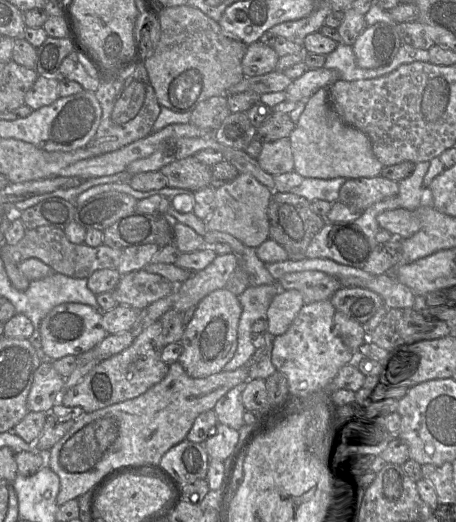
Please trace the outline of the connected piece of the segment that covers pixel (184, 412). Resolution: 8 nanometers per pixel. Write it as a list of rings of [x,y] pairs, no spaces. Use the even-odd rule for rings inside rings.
[[[174,362],[169,365],[164,379],[143,394],[93,412],[85,412],[74,419],[67,433],[46,453],[46,466],[60,479],[60,491],[56,498],[58,506],[68,500],[78,499],[89,491],[90,495],[93,494],[114,474],[128,467],[161,466],[159,462],[162,456],[174,445],[186,439],[200,414],[212,411],[224,395],[236,387],[242,387],[249,379],[248,367],[193,378],[179,362]]]

